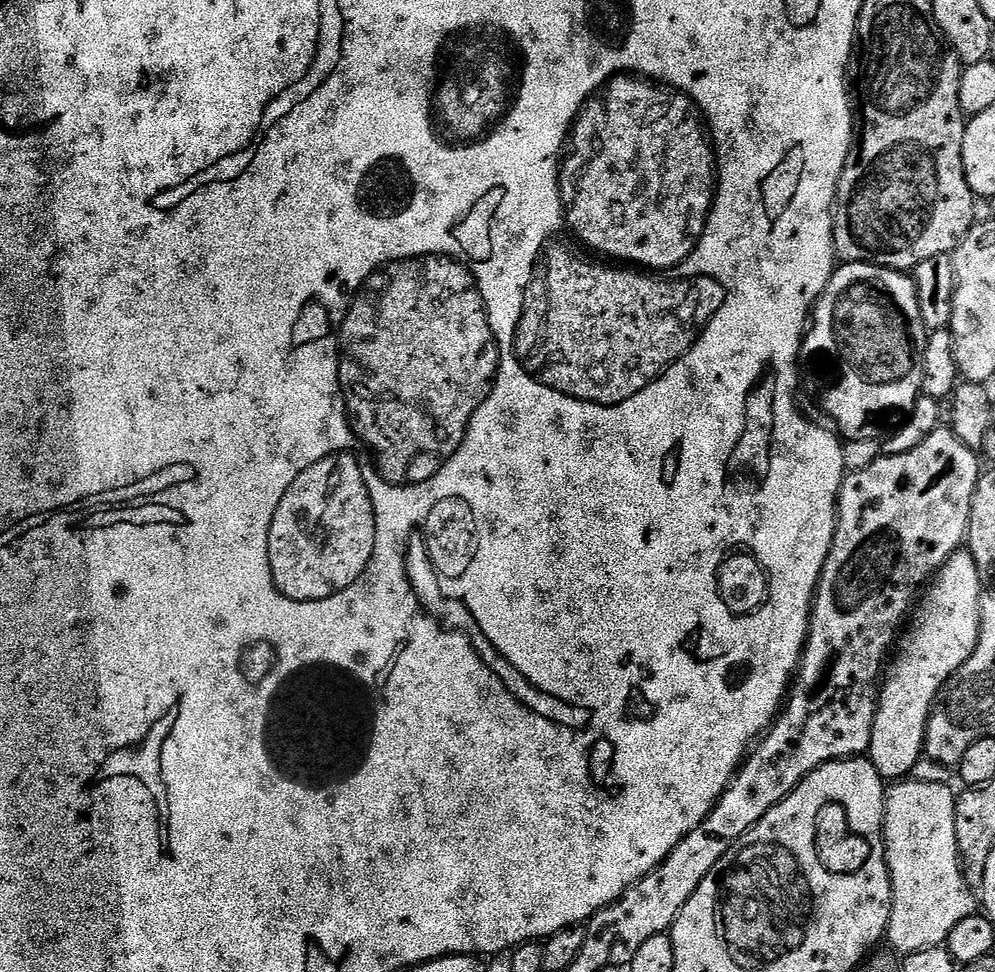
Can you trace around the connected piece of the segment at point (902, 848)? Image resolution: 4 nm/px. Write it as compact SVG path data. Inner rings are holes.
M908 780L905 784L891 785L884 805L884 842L888 850L888 866L892 874L892 917L886 933L887 943L904 948L905 953L921 949L935 949L948 939L950 930L962 918L973 915L978 900L973 889L964 881L964 869L958 850L956 833L956 802L958 796L936 780Z

